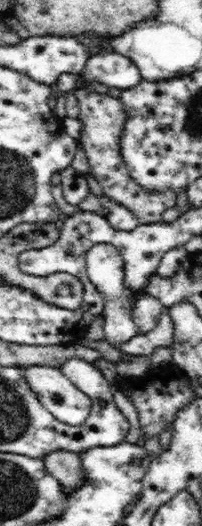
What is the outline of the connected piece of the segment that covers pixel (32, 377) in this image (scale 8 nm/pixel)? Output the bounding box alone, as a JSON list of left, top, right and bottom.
[25,366,92,425]

